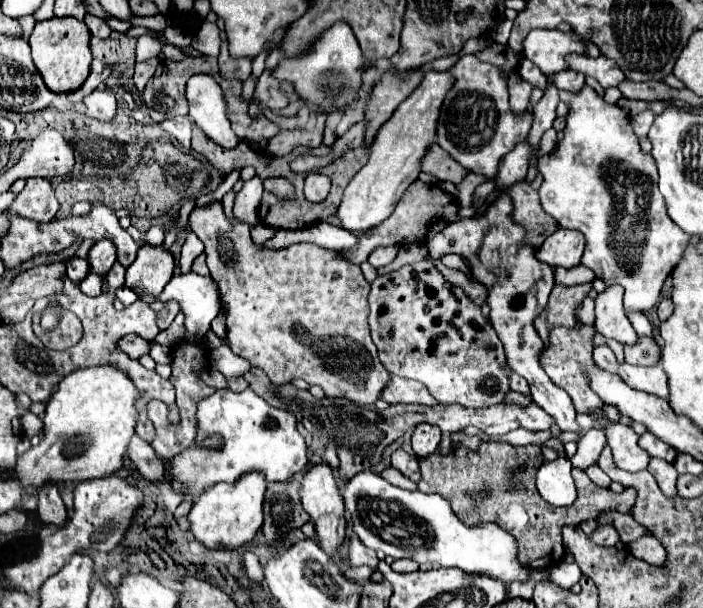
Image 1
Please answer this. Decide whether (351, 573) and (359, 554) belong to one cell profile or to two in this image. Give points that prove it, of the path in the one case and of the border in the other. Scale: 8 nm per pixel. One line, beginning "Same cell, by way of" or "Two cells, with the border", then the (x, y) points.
Two cells, with the border (348, 566), (360, 567), (366, 565), (375, 571)

